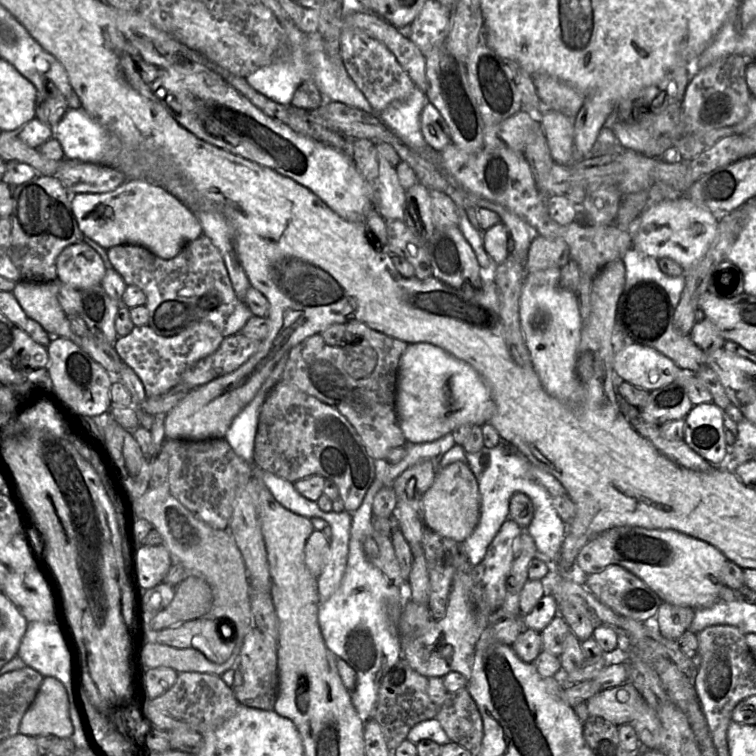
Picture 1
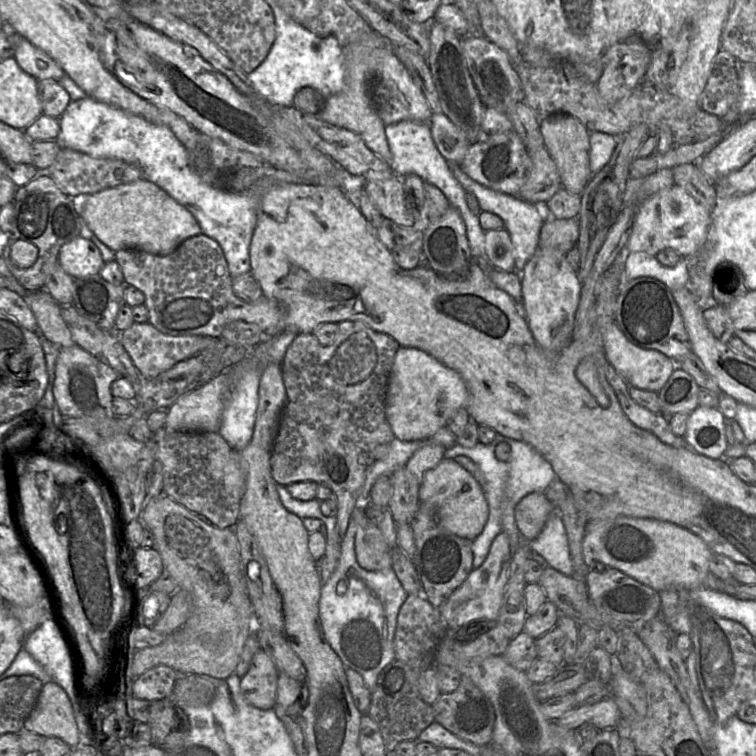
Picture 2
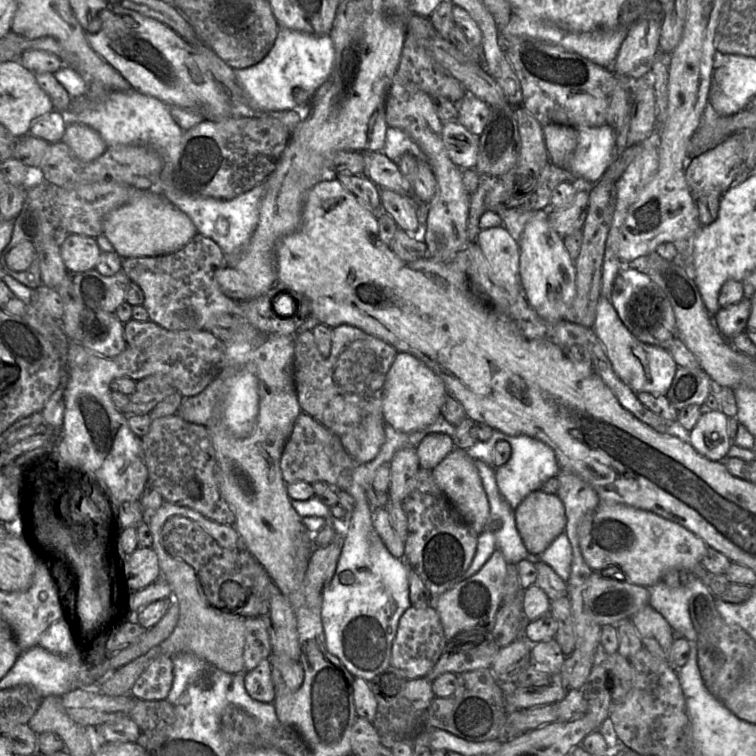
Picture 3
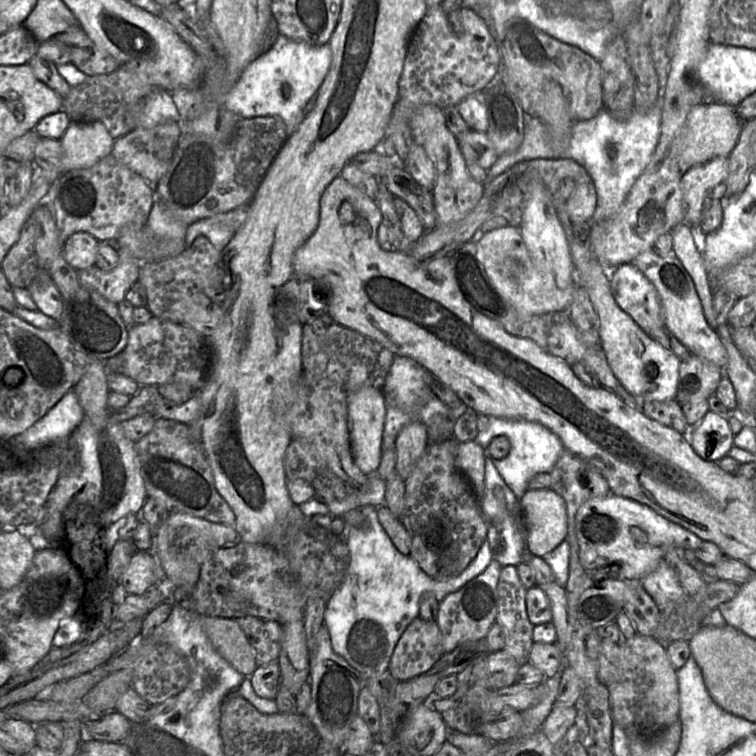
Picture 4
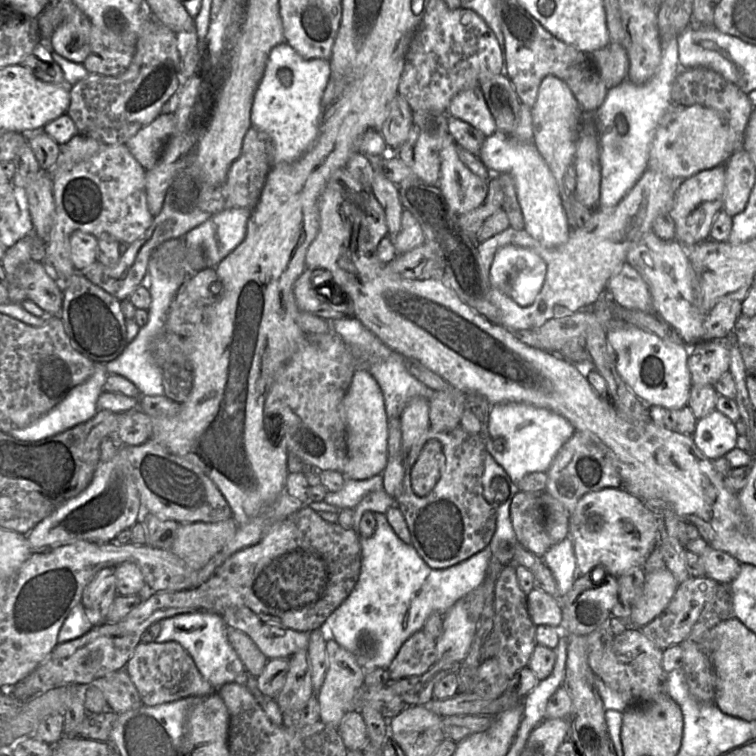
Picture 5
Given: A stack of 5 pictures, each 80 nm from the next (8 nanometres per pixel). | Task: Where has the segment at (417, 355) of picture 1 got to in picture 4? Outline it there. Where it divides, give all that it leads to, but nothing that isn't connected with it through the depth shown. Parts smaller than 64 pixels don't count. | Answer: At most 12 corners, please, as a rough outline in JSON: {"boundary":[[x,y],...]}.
{"boundary":[[395,355],[381,391],[387,406],[418,405],[431,374]]}

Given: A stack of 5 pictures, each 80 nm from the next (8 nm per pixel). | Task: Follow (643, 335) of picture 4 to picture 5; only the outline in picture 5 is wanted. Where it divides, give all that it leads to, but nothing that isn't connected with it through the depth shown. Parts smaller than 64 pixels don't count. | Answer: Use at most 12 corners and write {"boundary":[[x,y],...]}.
{"boundary":[[617,318],[617,372],[649,406],[679,410],[692,386],[688,346]]}

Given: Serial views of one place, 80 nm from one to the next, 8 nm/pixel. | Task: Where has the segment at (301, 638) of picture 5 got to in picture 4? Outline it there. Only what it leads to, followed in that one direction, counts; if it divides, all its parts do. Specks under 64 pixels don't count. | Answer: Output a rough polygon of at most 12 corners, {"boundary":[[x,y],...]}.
{"boundary":[[254,616],[235,620],[258,666],[277,661],[282,625]]}

